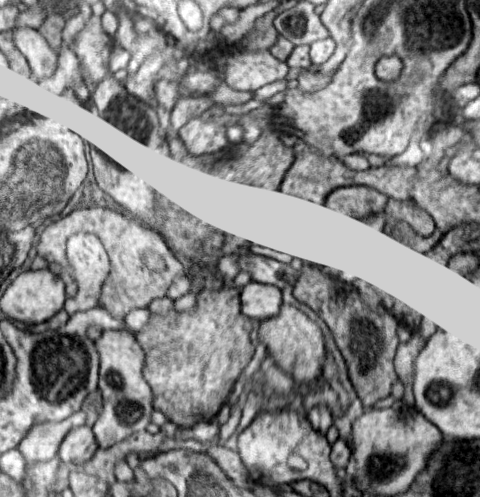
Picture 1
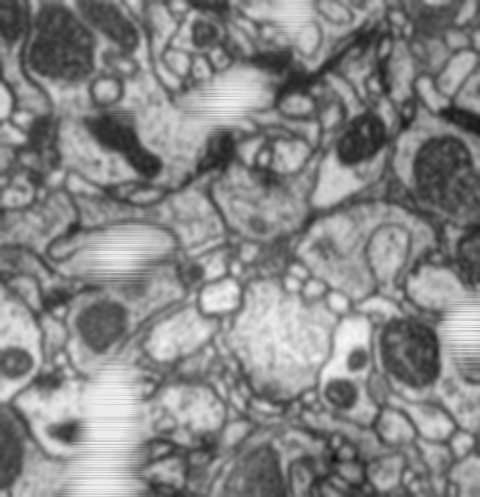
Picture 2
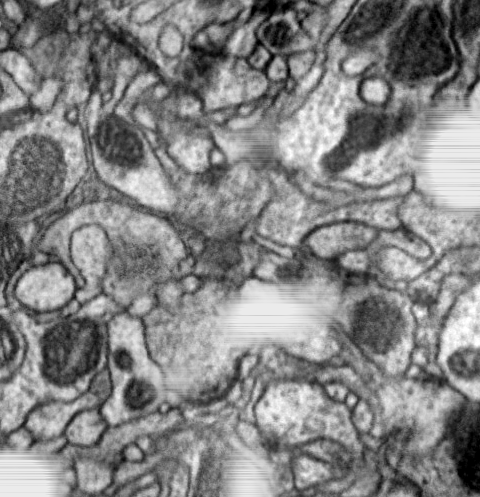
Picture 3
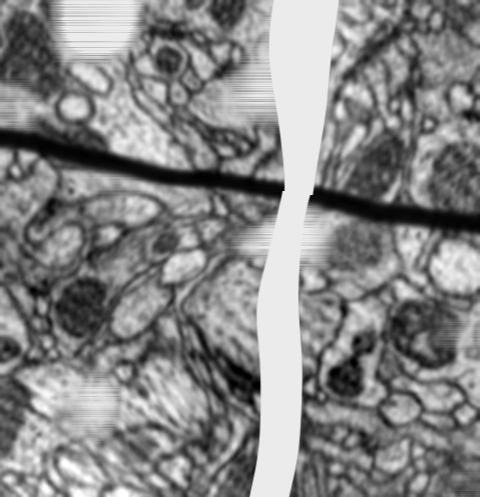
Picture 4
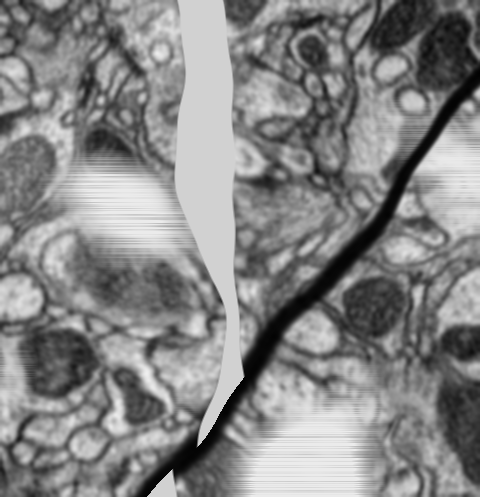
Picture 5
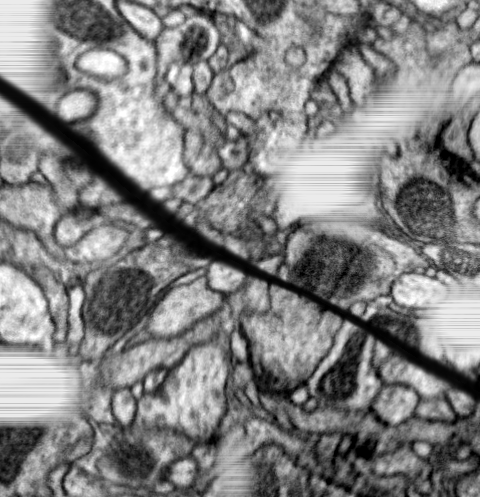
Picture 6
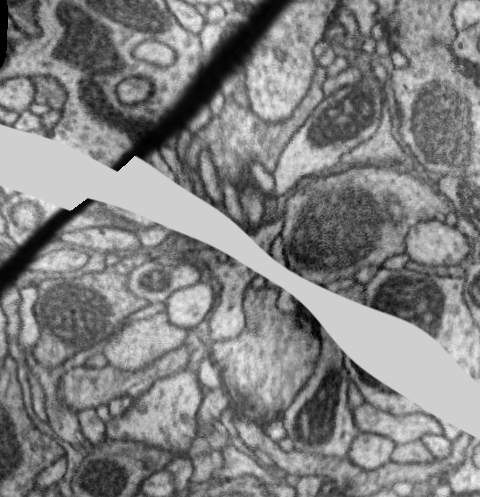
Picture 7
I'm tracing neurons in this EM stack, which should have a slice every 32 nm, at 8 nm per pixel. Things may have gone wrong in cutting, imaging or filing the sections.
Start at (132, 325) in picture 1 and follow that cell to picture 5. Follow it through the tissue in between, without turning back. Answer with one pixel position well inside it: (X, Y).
(150, 333)

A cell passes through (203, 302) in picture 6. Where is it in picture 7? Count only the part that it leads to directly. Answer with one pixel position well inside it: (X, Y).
(142, 342)

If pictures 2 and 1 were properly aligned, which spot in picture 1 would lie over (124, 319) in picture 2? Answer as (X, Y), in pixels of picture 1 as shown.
(346, 329)

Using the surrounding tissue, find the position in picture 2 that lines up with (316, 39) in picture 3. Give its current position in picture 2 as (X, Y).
(163, 39)

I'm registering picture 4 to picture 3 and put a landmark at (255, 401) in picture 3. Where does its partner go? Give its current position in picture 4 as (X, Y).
(202, 385)

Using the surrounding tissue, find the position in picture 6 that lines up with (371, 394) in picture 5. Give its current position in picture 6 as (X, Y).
(120, 392)

